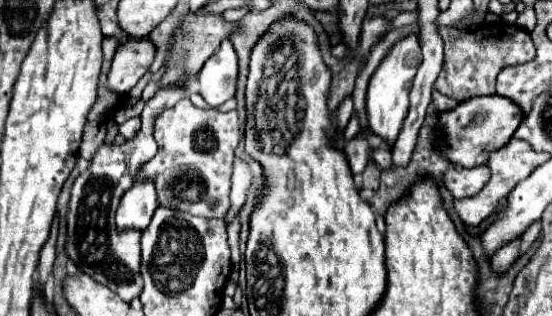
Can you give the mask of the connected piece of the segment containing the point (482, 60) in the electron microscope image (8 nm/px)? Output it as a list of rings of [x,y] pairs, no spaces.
[[[504,21],[484,23],[474,31],[442,27],[440,35],[444,39],[444,67],[434,83],[434,89],[460,103],[476,95],[492,95],[496,75],[504,67],[532,61],[536,55],[530,33],[518,25],[508,25]]]

